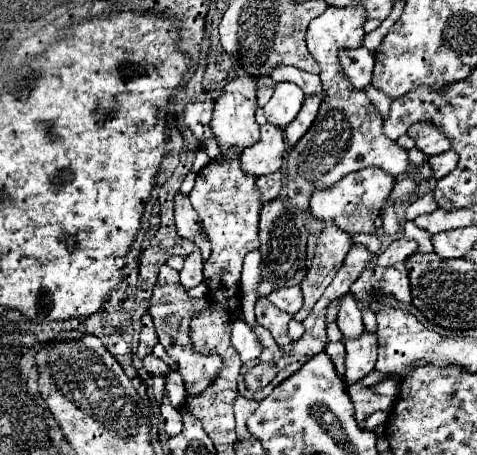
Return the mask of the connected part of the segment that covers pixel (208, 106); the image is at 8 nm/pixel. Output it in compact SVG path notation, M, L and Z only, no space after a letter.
M204 101L204 103L190 103L186 107L186 113L184 113L184 123L194 131L194 137L200 141L200 143L208 143L208 149L206 153L210 155L210 159L218 159L220 155L220 147L212 135L212 129L210 129L210 119L212 119L212 109L214 109L214 103L212 101Z

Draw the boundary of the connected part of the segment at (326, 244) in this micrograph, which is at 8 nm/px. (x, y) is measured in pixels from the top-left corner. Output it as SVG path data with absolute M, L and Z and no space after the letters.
M324 223L322 235L318 237L316 255L312 259L312 267L308 269L308 275L302 281L302 293L304 293L304 305L294 315L296 321L304 321L314 303L320 299L324 289L332 283L334 275L338 273L340 265L344 263L344 257L348 255L352 247L352 237L346 231L340 231L334 223Z

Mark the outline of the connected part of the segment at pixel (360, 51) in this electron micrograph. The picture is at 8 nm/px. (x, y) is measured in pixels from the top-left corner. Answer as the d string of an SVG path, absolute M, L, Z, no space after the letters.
M358 47L356 51L340 51L340 63L346 77L356 89L364 91L370 85L374 71L374 55L368 49Z

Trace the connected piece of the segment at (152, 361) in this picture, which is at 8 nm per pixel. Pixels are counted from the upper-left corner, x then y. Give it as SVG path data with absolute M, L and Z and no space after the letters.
M148 355L148 357L144 359L144 367L146 367L146 371L148 371L150 375L166 375L166 373L170 371L168 365L166 365L162 359L154 357L154 355Z

